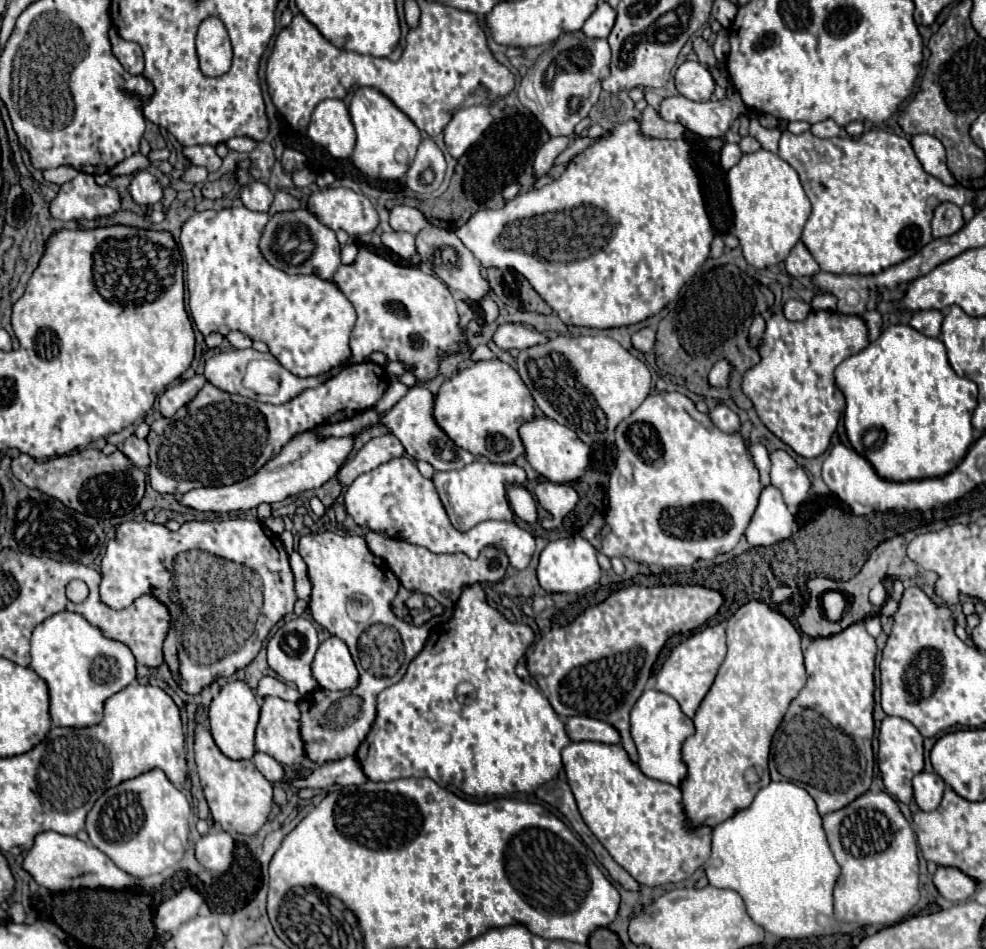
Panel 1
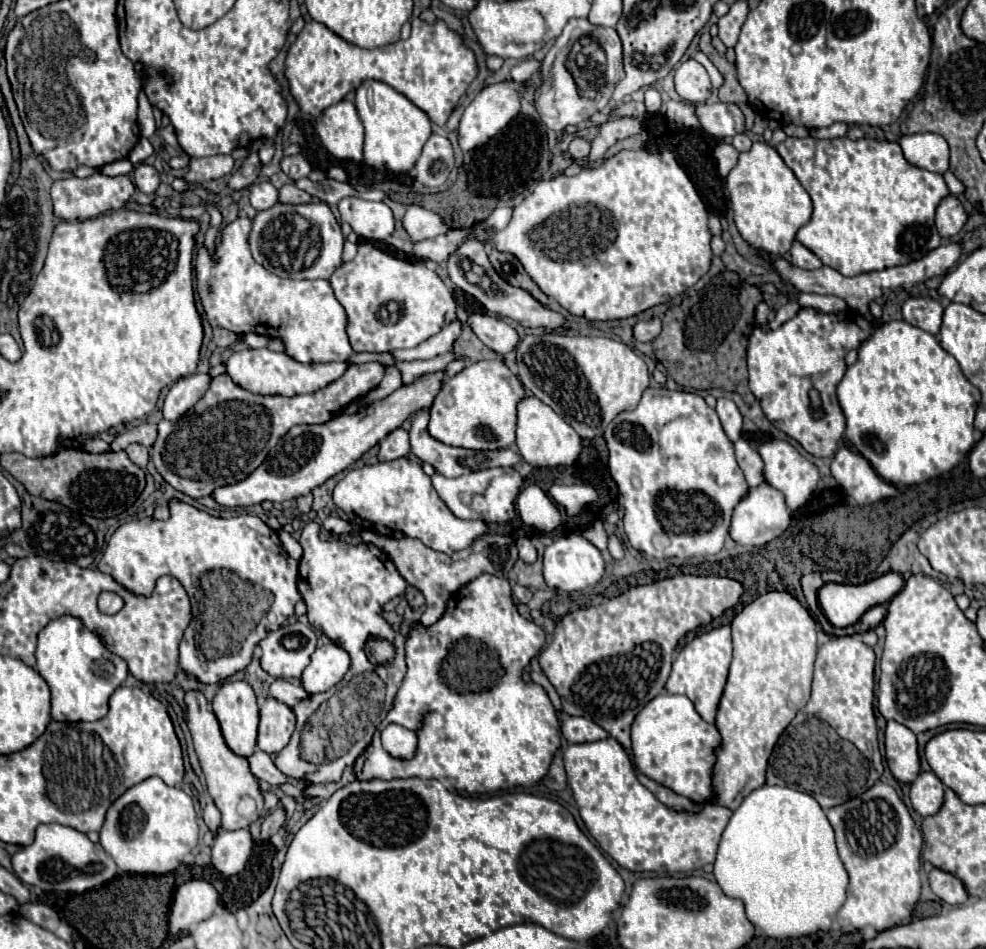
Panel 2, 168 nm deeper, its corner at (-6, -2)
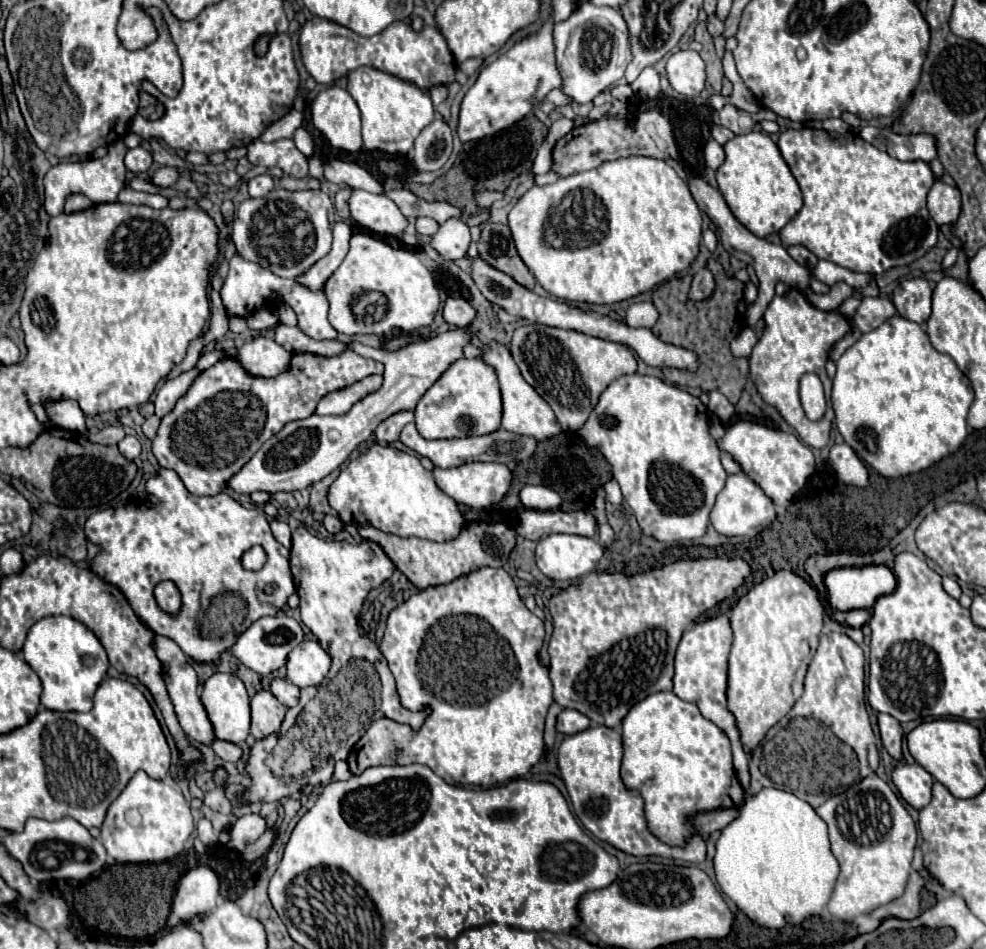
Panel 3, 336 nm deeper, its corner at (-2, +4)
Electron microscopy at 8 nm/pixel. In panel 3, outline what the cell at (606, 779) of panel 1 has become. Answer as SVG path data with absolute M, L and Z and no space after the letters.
M607 726L587 728L583 732L567 736L561 742L557 764L565 788L569 792L573 810L581 820L581 824L599 840L633 856L665 856L665 858L681 858L695 864L703 862L707 850L705 850L705 842L697 834L691 840L687 840L685 848L669 848L667 844L661 844L653 834L649 834L643 818L641 796L625 790L621 782L619 776L621 756L623 756L621 736Z

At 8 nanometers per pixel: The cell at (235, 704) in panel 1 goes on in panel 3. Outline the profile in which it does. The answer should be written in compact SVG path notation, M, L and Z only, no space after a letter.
M213 674L201 692L201 702L207 710L207 716L213 724L213 732L219 740L227 740L233 744L243 744L249 736L249 696L245 684L235 674Z

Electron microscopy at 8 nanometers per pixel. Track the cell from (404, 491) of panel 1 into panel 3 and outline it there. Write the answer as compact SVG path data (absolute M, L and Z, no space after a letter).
M373 444L357 460L351 460L329 486L327 500L343 524L371 524L401 538L417 536L445 542L463 528L463 516L455 500L435 484L433 474L421 466L415 454L393 446Z

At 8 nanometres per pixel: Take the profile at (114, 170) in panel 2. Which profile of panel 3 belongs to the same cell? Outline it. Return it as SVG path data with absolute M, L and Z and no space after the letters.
M137 146L137 148L131 148L129 152L127 152L127 156L125 156L125 166L127 166L127 170L131 170L131 172L135 172L135 174L143 174L143 172L147 172L149 170L149 166L151 166L151 154L145 150L145 148L141 148L141 146Z

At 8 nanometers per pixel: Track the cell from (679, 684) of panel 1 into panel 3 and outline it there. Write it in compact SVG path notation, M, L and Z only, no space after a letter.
M717 616L705 622L695 624L691 630L685 630L677 654L675 654L675 678L673 678L673 692L685 700L697 704L701 714L715 722L731 740L733 744L733 762L737 770L737 778L743 788L749 786L749 772L747 772L747 754L741 744L741 734L735 724L735 716L727 708L727 656L731 650L733 632L729 626L727 616Z

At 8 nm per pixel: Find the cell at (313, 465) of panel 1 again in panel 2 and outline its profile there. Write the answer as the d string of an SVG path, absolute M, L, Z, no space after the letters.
M433 372L417 380L415 384L401 386L387 398L371 404L361 414L339 414L337 418L333 418L333 422L325 422L317 426L293 426L279 440L279 444L269 452L271 458L267 458L253 474L249 474L249 478L231 486L217 488L213 492L215 502L229 508L237 508L237 506L243 508L243 506L261 504L265 500L285 502L285 500L293 500L293 498L309 494L313 488L321 486L331 476L347 470L381 438L385 438L389 432L399 428L403 420L407 420L409 414L421 408L429 408L441 384L443 384L443 372Z

